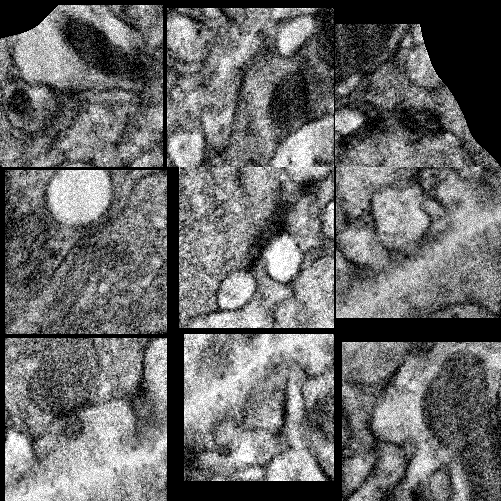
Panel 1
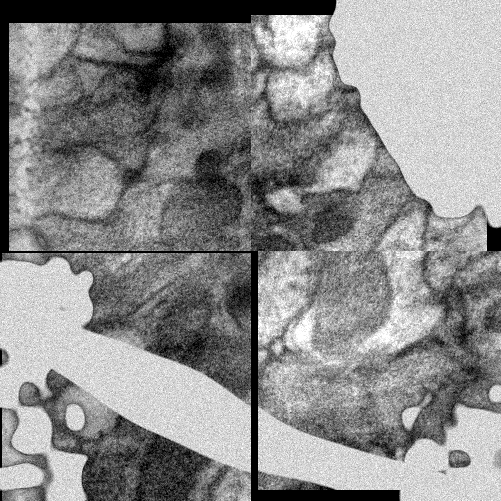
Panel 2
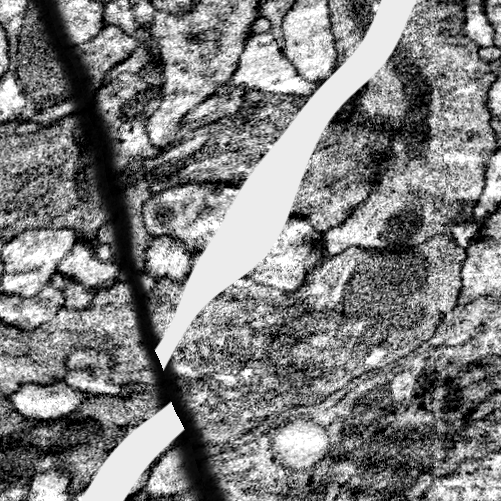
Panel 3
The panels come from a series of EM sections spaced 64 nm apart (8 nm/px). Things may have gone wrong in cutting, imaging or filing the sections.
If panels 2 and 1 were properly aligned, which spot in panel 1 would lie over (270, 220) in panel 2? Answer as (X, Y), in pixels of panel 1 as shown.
(349, 96)

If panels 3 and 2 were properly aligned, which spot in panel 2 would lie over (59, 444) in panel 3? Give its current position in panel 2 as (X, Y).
(313, 240)

